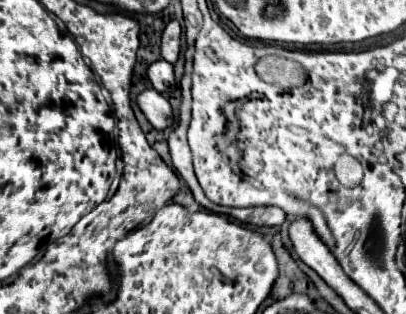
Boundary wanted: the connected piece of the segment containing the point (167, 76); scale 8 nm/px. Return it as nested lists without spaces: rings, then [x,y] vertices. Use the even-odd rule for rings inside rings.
[[[157,60],[147,68],[147,76],[157,92],[171,92],[175,88],[175,78],[173,78],[173,66],[165,60]]]

